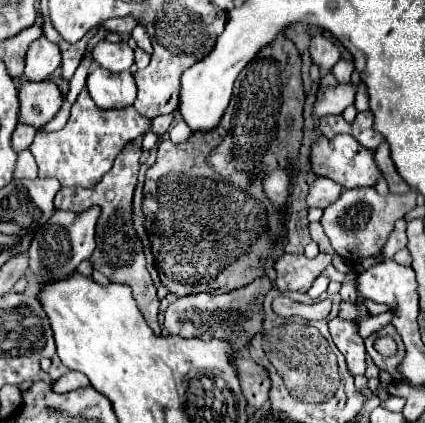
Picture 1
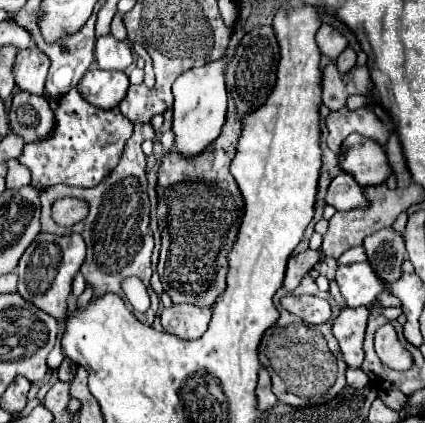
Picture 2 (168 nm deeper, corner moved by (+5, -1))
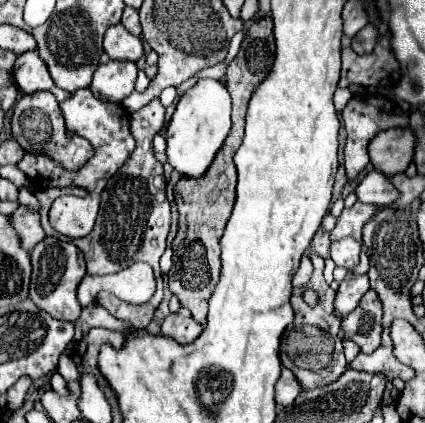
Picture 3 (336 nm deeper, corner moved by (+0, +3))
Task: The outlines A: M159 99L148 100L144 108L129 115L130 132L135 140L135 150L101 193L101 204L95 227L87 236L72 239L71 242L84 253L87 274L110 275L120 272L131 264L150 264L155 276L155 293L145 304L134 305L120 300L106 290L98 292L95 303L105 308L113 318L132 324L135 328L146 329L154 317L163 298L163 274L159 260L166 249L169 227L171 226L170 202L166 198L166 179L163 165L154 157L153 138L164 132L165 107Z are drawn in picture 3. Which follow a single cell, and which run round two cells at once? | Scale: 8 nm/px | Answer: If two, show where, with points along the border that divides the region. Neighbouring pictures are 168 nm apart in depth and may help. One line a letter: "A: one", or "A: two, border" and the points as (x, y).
A: one

